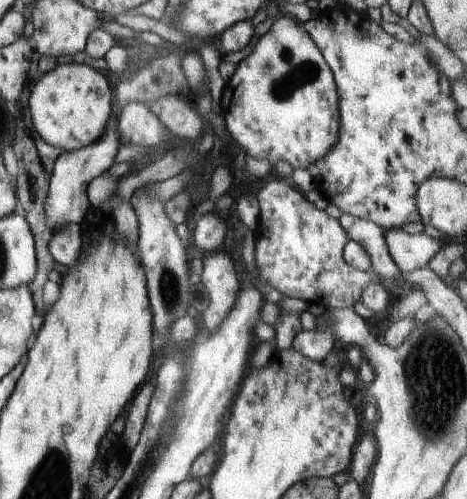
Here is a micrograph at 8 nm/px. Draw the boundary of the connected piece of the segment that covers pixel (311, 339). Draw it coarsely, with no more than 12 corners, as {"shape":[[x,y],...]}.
{"shape":[[301,330],[292,347],[322,361],[333,349],[330,331]]}

